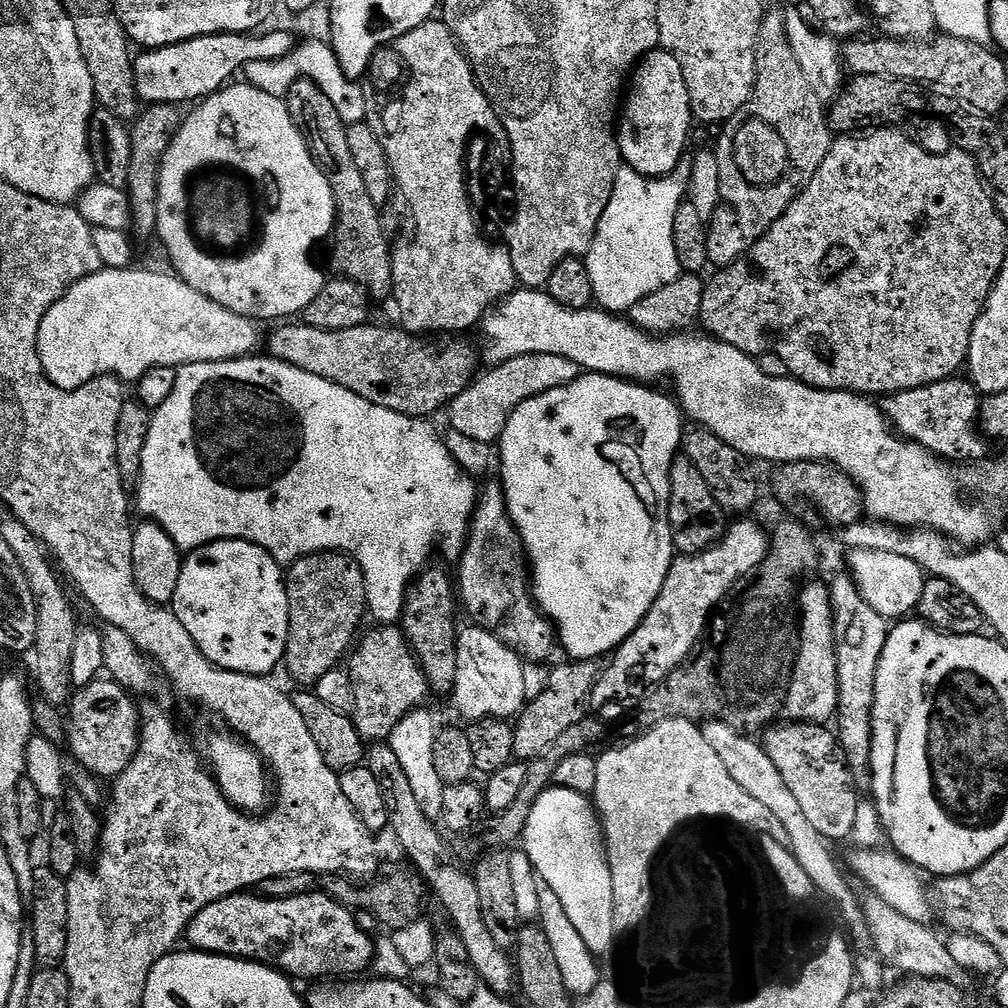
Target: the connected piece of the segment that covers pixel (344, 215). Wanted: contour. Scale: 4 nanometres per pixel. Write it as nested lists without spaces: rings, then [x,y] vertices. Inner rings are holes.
[[[299,80],[290,86],[286,103],[294,126],[302,134],[318,170],[330,182],[336,207],[336,226],[330,237],[332,268],[337,277],[352,280],[367,290],[373,301],[388,300],[392,294],[392,254],[384,224],[380,221],[381,205],[370,198],[362,174],[350,155],[346,143],[348,130],[338,110],[318,85],[309,80]]]

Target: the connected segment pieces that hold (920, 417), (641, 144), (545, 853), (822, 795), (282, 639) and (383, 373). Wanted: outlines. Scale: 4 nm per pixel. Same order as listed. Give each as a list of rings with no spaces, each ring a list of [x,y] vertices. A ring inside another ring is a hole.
[[[960,379],[939,380],[937,384],[927,384],[921,388],[885,395],[884,404],[882,403],[885,420],[905,440],[921,444],[941,460],[979,462],[985,459],[989,455],[989,445],[978,431],[981,397],[971,379]]]
[[[663,50],[649,52],[631,73],[630,87],[622,100],[622,111],[618,116],[621,161],[643,176],[655,178],[670,175],[681,160],[685,159],[684,147],[688,144],[688,131],[691,130],[692,124],[694,125],[694,117],[690,94],[686,90],[686,78],[682,78],[682,66],[678,58]]]
[[[549,786],[532,803],[522,837],[522,851],[528,855],[532,871],[558,894],[585,948],[596,958],[611,957],[616,947],[616,895],[612,889],[612,872],[608,869],[602,821],[593,801],[574,790]]]
[[[788,722],[785,725],[785,728],[769,727],[763,733],[765,736],[762,736],[762,743],[766,754],[770,754],[770,762],[778,766],[778,774],[782,774],[786,787],[794,793],[800,809],[807,820],[818,830],[818,834],[822,834],[829,842],[844,839],[847,841],[854,830],[854,816],[862,800],[858,795],[854,778],[851,777],[850,766],[847,764],[846,754],[843,752],[838,736],[828,733],[823,724]]]
[[[215,540],[183,557],[178,590],[170,605],[198,650],[214,666],[247,676],[267,677],[281,667],[288,641],[288,585],[285,569],[266,550],[244,540]]]
[[[284,322],[276,327],[280,326],[266,336],[266,352],[272,359],[318,374],[318,378],[326,378],[326,382],[334,382],[358,394],[358,398],[398,414],[428,418],[439,408],[447,409],[478,372],[462,345],[456,344],[436,356],[432,348],[412,348],[413,337],[399,327],[379,328],[369,322],[350,330],[323,332],[303,322]]]

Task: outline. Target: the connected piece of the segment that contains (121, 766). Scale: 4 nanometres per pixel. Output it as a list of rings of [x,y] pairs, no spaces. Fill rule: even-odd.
[[[101,678],[90,682],[85,688],[79,689],[70,701],[70,709],[66,720],[66,748],[72,756],[88,772],[93,772],[96,776],[109,776],[115,778],[122,775],[126,766],[136,757],[136,751],[140,745],[140,721],[142,719],[138,704],[132,700],[127,688],[116,683],[111,678]]]

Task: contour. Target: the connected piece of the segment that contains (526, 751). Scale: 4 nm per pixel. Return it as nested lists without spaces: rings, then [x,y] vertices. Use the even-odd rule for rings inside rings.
[[[569,659],[568,664],[560,664],[548,676],[548,685],[525,703],[522,711],[515,717],[513,757],[520,762],[537,760],[570,726],[585,723],[584,707],[589,707],[592,691],[598,679],[597,665],[591,660]]]

